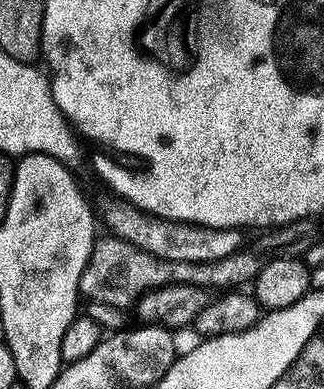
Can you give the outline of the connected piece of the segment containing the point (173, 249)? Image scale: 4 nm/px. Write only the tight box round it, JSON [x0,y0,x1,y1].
[107,200,244,262]

